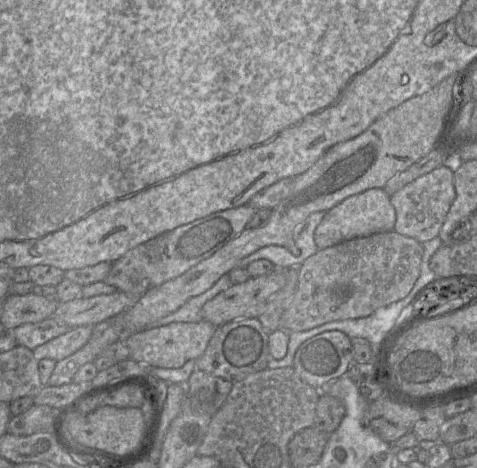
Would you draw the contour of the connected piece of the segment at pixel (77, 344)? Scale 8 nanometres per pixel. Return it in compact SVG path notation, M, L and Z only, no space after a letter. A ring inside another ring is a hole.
M78 326L36 347L32 352L37 361L49 358L56 362L81 349L91 338L93 326Z

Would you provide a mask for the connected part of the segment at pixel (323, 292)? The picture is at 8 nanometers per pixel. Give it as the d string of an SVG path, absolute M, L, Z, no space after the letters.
M395 230L354 238L318 250L298 267L297 288L293 300L282 314L280 329L286 332L310 330L322 324L371 315L376 309L405 298L420 276L423 245Z

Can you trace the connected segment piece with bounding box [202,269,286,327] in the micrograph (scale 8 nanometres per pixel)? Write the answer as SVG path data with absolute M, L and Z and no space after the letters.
M286 269L259 277L250 277L240 284L232 284L202 307L204 321L219 327L242 318L258 318L265 310L269 297L286 284Z

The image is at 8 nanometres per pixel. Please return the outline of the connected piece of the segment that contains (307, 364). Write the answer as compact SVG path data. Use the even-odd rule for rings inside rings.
M332 330L315 335L302 343L295 353L293 367L304 382L320 389L325 383L344 375L352 363L352 339L341 331Z

